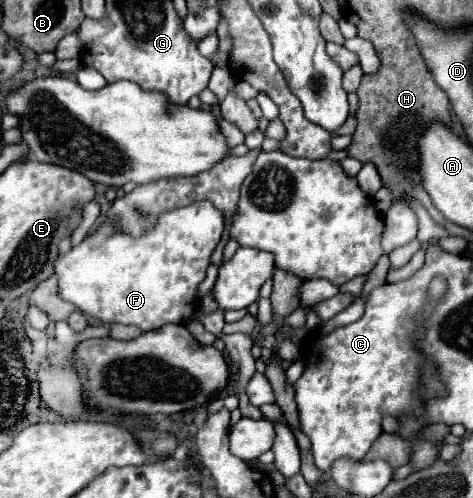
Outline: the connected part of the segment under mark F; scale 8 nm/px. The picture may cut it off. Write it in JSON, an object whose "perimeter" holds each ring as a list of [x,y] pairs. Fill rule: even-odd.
{"perimeter":[[[198,201],[194,205],[162,213],[162,217],[158,217],[158,221],[136,239],[122,233],[118,225],[106,219],[80,245],[72,247],[70,253],[56,259],[54,275],[58,277],[58,293],[62,299],[74,303],[84,315],[102,323],[138,325],[142,331],[154,331],[166,323],[182,323],[190,305],[198,303],[198,287],[206,279],[210,255],[218,245],[222,231],[224,217],[210,201]]]}

